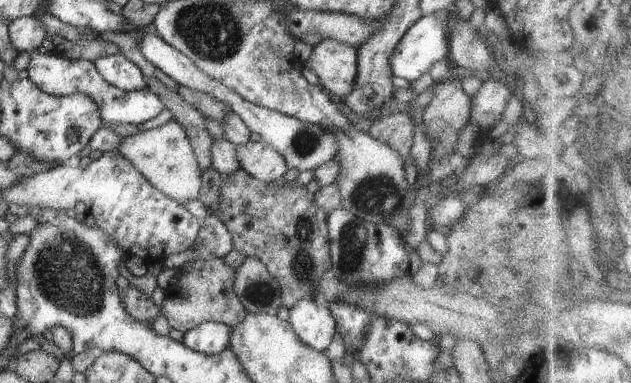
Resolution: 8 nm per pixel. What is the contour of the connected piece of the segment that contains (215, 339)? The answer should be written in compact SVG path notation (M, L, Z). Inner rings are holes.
M202 322L183 335L182 343L200 353L218 354L230 347L232 328L220 322Z

